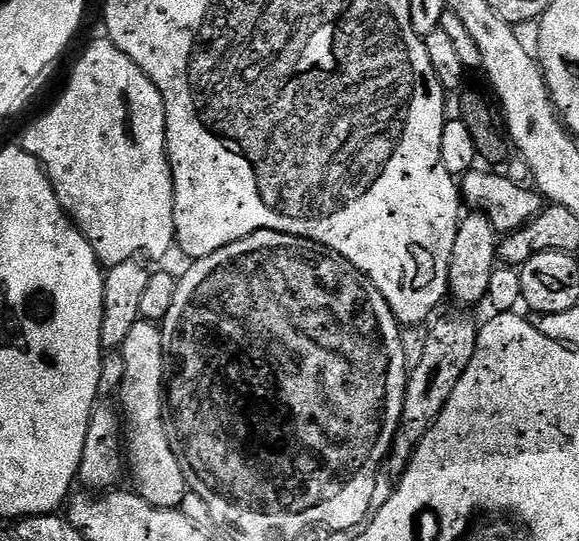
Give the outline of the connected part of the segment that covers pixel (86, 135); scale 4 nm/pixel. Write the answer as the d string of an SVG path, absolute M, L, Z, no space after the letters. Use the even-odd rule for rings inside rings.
M101 37L97 43L92 43L85 49L84 56L77 61L76 68L73 69L72 76L68 79L68 88L61 93L60 100L25 133L22 146L25 151L31 153L39 161L44 172L48 175L48 179L52 182L52 188L58 201L64 207L64 214L84 234L86 241L90 241L96 259L105 268L122 265L122 261L136 259L140 257L140 254L153 255L154 258L160 259L168 250L173 250L176 242L176 230L174 229L176 194L172 180L172 164L168 161L166 109L162 101L162 93L158 93L158 89L150 81L150 77L146 77L146 73L142 73L142 69L138 69L138 65L134 65L134 61L130 61L130 57L126 57L126 53L122 53L122 49L115 47L111 39Z

